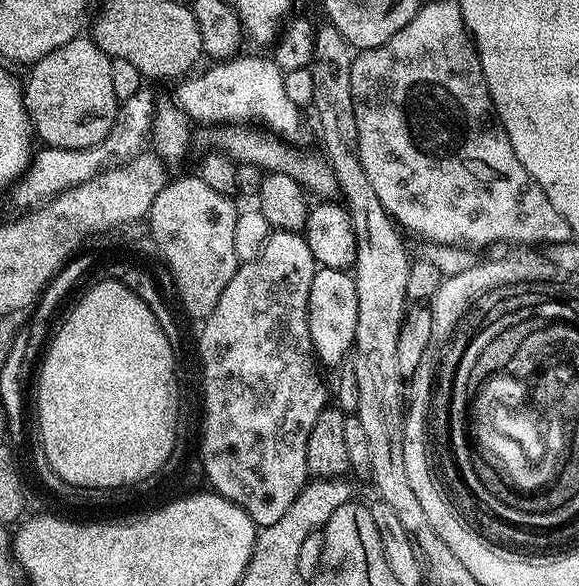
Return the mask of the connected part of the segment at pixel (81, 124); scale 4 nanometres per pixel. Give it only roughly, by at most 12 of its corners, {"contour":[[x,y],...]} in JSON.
{"contour":[[80,34],[30,65],[46,147],[103,143],[121,112],[111,57]]}

